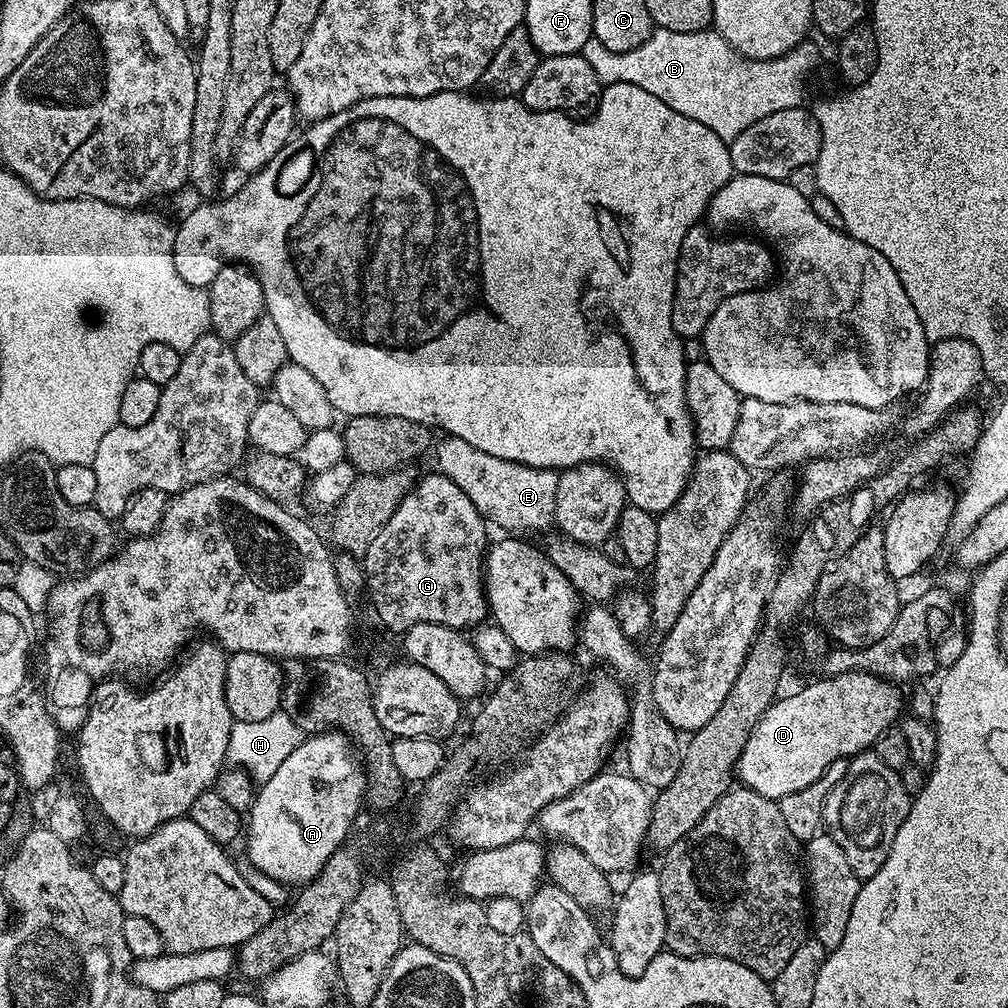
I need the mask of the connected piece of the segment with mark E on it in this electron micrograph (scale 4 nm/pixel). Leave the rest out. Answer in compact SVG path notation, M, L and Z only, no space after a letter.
M457 436L442 439L434 448L437 469L470 498L487 523L508 531L505 532L508 534L528 534L524 532L550 528L555 523L559 476L555 469L532 468L485 454Z

